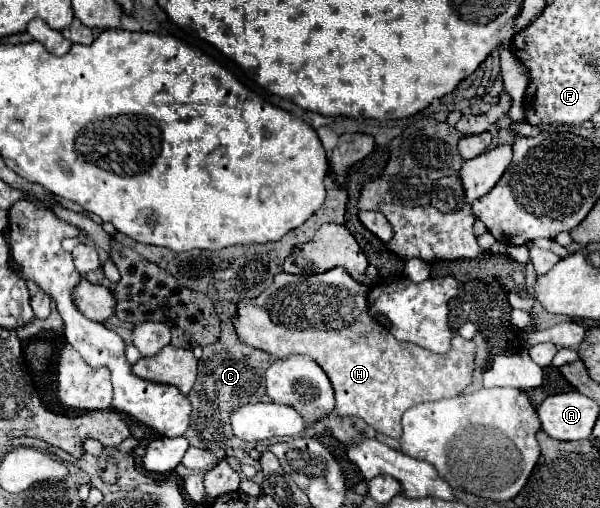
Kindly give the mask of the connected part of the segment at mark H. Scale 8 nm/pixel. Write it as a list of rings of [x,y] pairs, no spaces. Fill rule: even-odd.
[[[332,268],[330,272],[310,276],[294,276],[282,272],[276,274],[272,286],[264,290],[258,298],[238,302],[238,316],[234,318],[234,326],[238,336],[248,346],[270,352],[276,358],[284,358],[290,354],[312,356],[318,366],[328,374],[334,386],[338,416],[362,418],[376,432],[398,440],[402,436],[400,420],[408,408],[430,400],[454,398],[472,384],[476,344],[472,340],[456,336],[448,354],[434,354],[422,346],[400,342],[392,334],[384,332],[384,328],[368,316],[366,292],[368,286],[356,282],[352,276],[348,276],[348,272],[344,272],[344,268]]]

